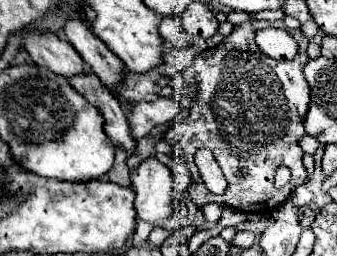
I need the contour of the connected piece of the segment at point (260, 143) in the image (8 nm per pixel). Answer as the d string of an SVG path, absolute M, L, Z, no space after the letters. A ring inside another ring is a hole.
M248 19L236 25L220 45L206 49L178 75L178 79L184 81L182 87L198 87L196 97L192 99L190 115L176 127L180 135L176 145L182 149L184 161L192 173L192 185L188 185L186 193L198 209L208 203L218 203L244 213L264 213L266 207L274 207L284 201L290 191L306 179L306 169L302 165L304 153L298 147L298 139L304 135L298 109L308 109L310 103L310 87L302 73L308 61L308 39L300 29L290 31L290 35L298 41L298 55L292 61L276 61L260 53L256 47L254 35L264 27L268 27L268 21ZM198 147L206 147L214 153L228 181L224 195L212 195L204 187L194 165L194 153ZM278 165L286 165L292 171L290 183L280 191L274 187L274 173ZM240 169L244 169L244 177L238 177Z

